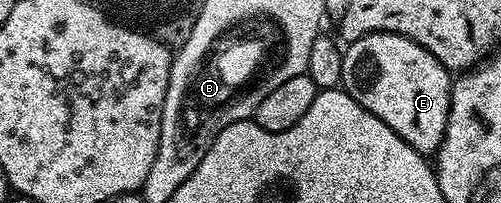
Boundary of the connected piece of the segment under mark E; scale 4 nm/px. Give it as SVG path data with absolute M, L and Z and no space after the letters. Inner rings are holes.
M378 31L346 44L341 65L342 90L366 111L381 117L424 157L439 150L449 121L452 72L407 35Z

